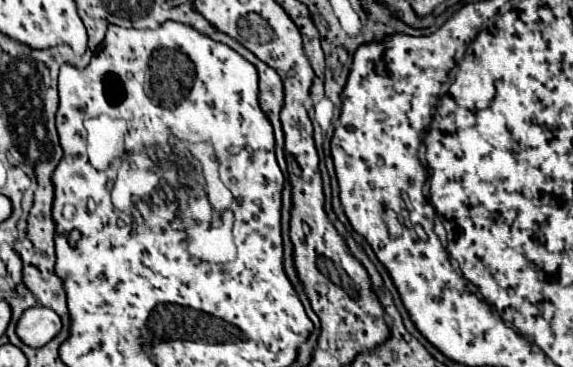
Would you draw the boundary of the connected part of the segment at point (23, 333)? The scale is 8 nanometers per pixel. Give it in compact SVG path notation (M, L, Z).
M33 306L23 312L23 316L17 324L17 336L27 346L41 348L49 340L53 340L53 336L57 336L57 332L61 332L61 328L63 328L63 324L61 324L61 318L57 316L57 312L53 312L51 308L45 308L45 306Z

